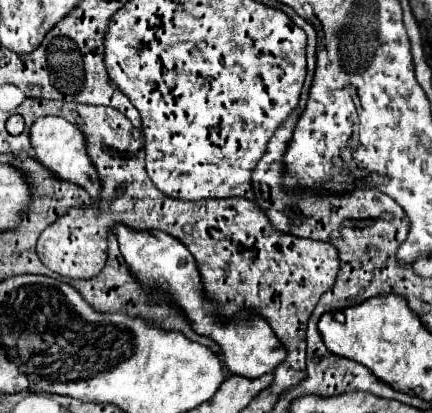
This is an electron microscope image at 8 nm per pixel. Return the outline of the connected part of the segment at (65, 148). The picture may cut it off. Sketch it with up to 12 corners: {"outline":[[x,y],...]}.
{"outline":[[39,118],[33,156],[81,184],[101,206],[87,136],[65,118]]}

